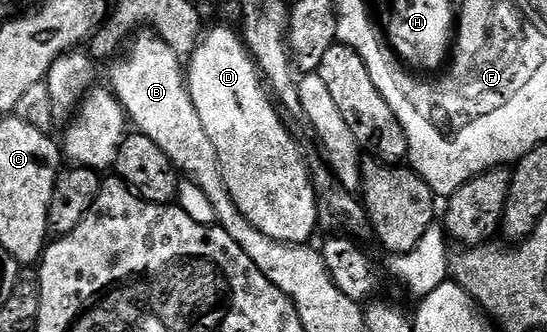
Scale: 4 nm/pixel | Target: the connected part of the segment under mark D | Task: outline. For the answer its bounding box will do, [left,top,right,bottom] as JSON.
[185,26,321,246]

